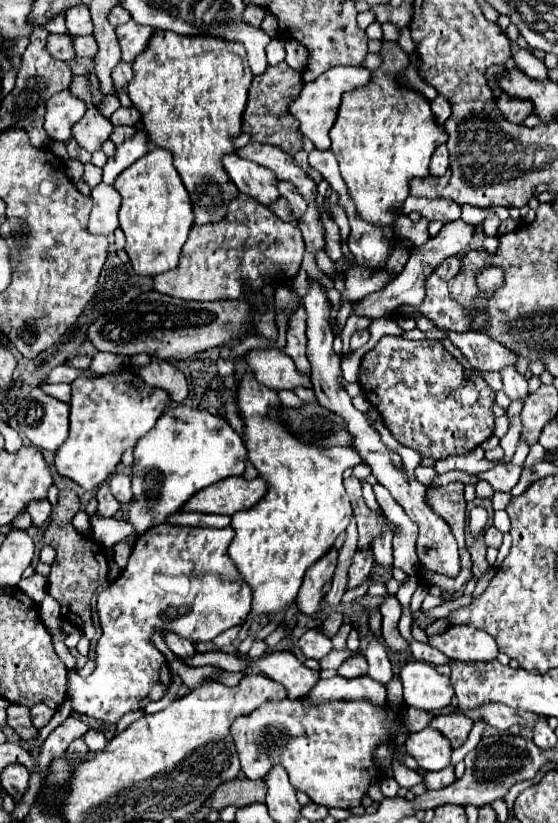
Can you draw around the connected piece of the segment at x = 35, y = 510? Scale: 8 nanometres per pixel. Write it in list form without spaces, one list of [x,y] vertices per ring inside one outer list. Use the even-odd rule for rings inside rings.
[[[48,500],[34,502],[32,506],[28,506],[28,514],[32,516],[32,526],[36,526],[36,528],[44,526],[46,520],[48,520],[48,516],[50,516],[50,510],[52,510],[52,506],[50,506]]]

